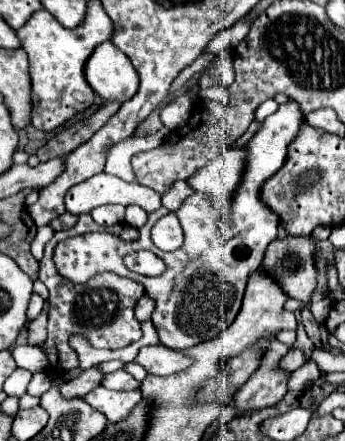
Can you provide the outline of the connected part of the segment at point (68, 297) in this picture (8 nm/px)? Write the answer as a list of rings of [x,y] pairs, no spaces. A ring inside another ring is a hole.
[[[81,214],[79,222],[69,230],[53,232],[51,226],[39,228],[39,232],[33,240],[33,248],[31,248],[35,258],[43,258],[41,260],[41,270],[39,270],[39,280],[49,290],[48,338],[41,348],[47,352],[49,362],[55,362],[55,368],[63,370],[63,372],[73,370],[79,364],[77,362],[77,352],[69,346],[69,336],[73,336],[73,334],[85,336],[95,348],[123,348],[123,346],[127,346],[127,344],[141,338],[141,326],[139,326],[139,320],[135,318],[135,304],[145,294],[143,284],[139,284],[135,280],[129,280],[129,278],[121,278],[117,274],[109,274],[109,272],[107,274],[97,274],[95,278],[87,280],[87,284],[73,284],[73,282],[67,282],[67,278],[63,278],[57,272],[55,262],[53,262],[55,246],[61,240],[69,238],[69,236],[81,236],[81,234],[87,234],[87,232],[109,232],[109,234],[119,236],[125,242],[133,242],[133,240],[139,238],[139,230],[129,226],[129,224],[99,226],[91,218],[91,214]],[[79,322],[85,322],[85,326]]]

